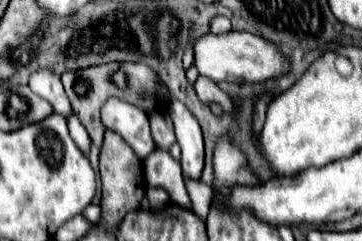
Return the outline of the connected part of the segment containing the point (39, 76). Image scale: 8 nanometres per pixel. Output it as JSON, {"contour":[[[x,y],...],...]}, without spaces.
{"contour":[[[38,70],[30,76],[30,84],[32,92],[36,92],[38,96],[42,96],[44,100],[48,100],[54,108],[56,114],[70,118],[72,116],[72,106],[68,104],[68,96],[64,96],[64,88],[60,82],[60,76],[52,74],[50,70]]]}

